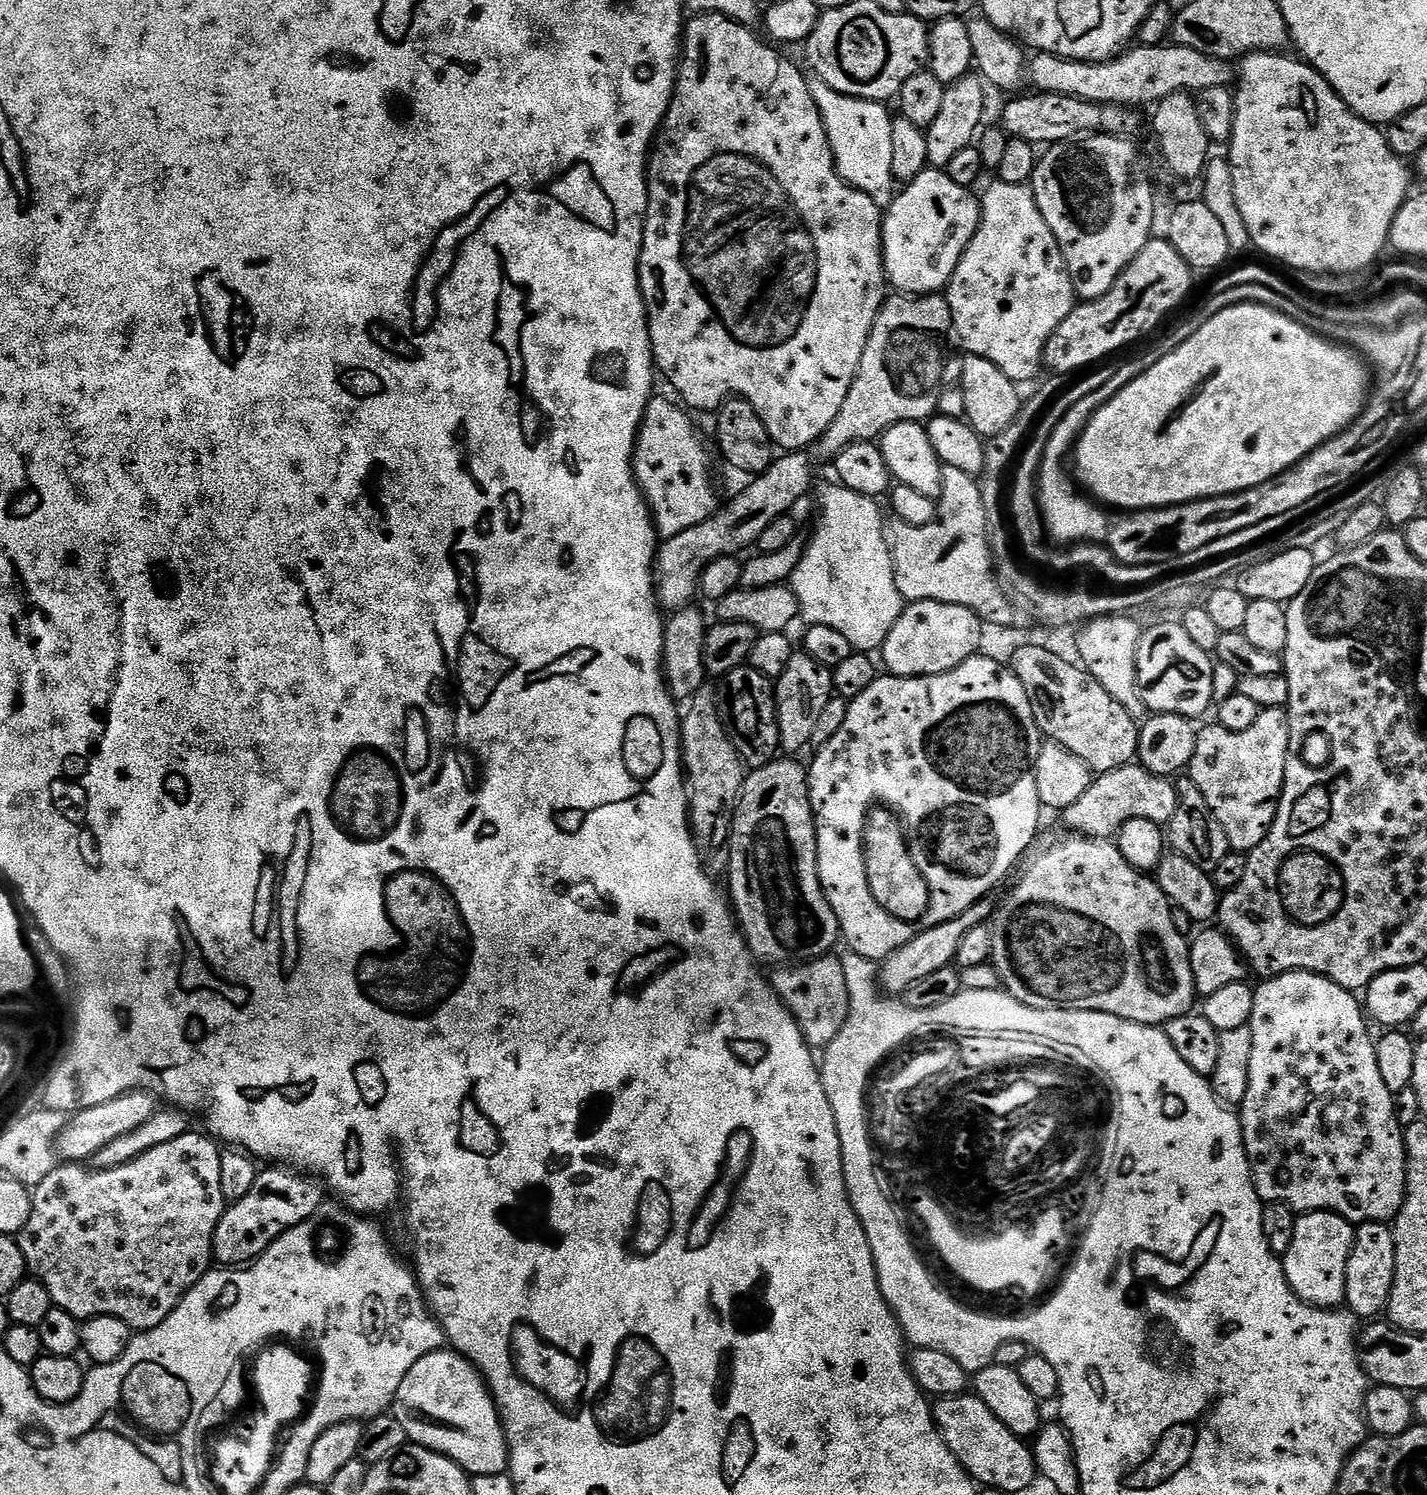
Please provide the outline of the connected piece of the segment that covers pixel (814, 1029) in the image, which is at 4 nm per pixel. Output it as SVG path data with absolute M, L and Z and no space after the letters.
M829 954L821 960L777 968L780 969L776 973L771 973L771 986L779 994L780 1001L788 1007L788 1013L798 1022L802 1038L813 1050L828 1049L830 1042L838 1038L838 1030L846 1026L850 1010L850 990L846 990L846 974L842 970L841 957Z

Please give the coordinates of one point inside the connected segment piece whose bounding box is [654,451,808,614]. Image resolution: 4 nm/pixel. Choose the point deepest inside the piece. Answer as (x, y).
(682, 559)

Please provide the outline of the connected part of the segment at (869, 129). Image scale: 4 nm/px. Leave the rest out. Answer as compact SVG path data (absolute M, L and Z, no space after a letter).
M823 86L813 87L812 97L816 99L820 117L824 120L838 175L851 188L864 192L881 210L887 209L894 199L894 138L890 134L893 113L888 113L883 103L855 100L852 96L842 96Z

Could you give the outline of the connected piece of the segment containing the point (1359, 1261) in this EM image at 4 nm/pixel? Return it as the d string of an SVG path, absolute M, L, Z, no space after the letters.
M1365 1222L1359 1227L1356 1228L1356 1241L1354 1242L1354 1246L1352 1247L1352 1253L1350 1254L1350 1258L1346 1262L1346 1294L1344 1295L1346 1301L1347 1311L1351 1312L1353 1316L1357 1318L1363 1318L1363 1316L1372 1316L1368 1318L1376 1318L1376 1316L1385 1311L1388 1307L1388 1299L1390 1298L1390 1294L1392 1293L1392 1287L1394 1286L1394 1274L1396 1273L1396 1233L1393 1231L1391 1227L1387 1223L1384 1222Z

